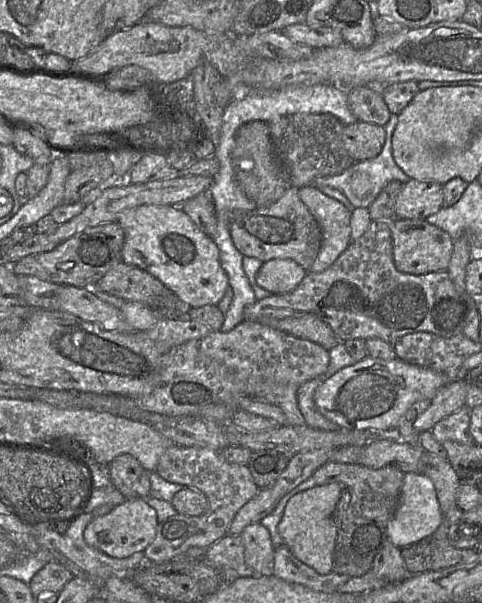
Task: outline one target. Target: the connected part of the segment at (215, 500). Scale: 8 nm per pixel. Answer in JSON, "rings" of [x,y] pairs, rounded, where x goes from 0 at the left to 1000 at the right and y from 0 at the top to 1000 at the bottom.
{"rings":[[[357,738],[332,758],[322,783],[351,799],[417,814],[429,824],[434,841],[415,856],[367,849],[359,856],[328,862],[322,892],[297,914],[305,934],[334,934],[378,922],[400,905],[427,909],[475,886],[477,871],[492,849],[539,813],[512,771],[473,768],[454,748],[425,741]]]}

